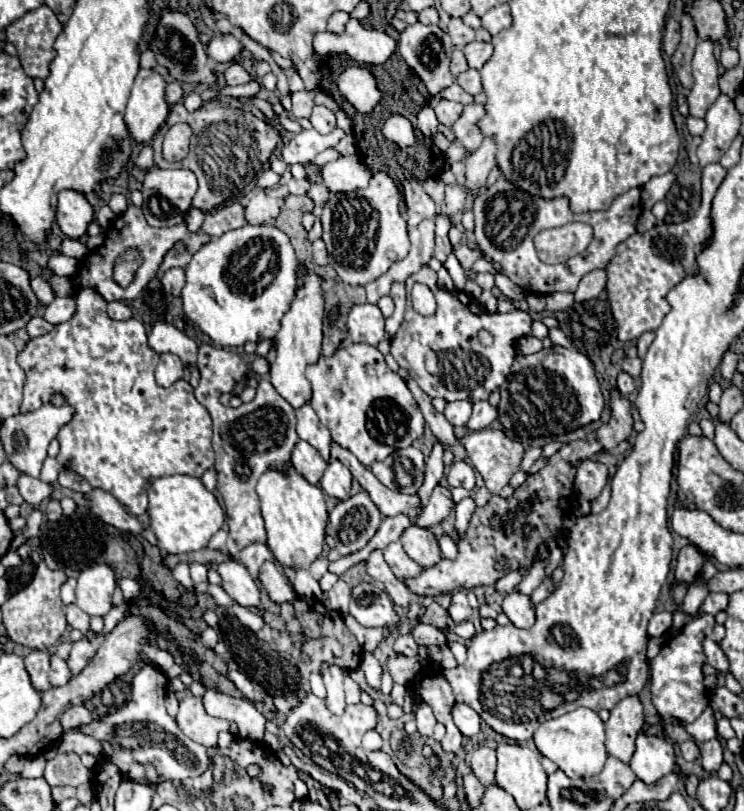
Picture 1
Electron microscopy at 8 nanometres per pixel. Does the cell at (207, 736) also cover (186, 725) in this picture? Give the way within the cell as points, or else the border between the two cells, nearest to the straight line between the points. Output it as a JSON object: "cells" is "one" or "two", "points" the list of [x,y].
{"cells":"one","points":[[196,729]]}

